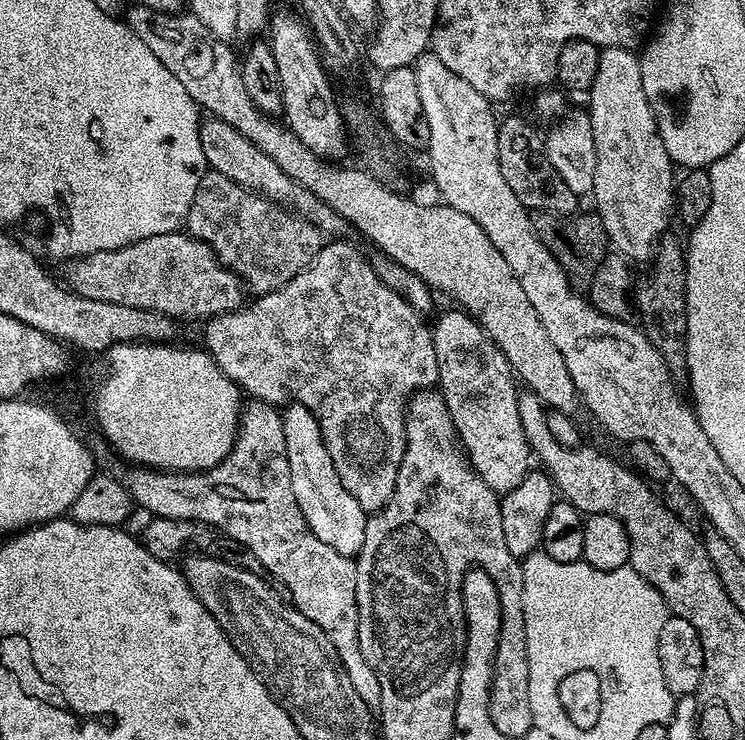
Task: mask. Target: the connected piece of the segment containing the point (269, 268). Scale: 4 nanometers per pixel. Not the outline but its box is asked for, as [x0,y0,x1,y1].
[186,170,322,294]

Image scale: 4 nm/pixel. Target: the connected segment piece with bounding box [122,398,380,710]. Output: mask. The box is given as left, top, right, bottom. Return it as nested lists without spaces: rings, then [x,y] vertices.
[[[255,398],[249,399],[243,405],[233,448],[220,464],[214,465],[208,471],[163,471],[141,466],[129,468],[129,472],[122,476],[122,483],[140,508],[142,506],[146,511],[152,512],[148,514],[153,517],[194,520],[201,526],[209,524],[210,527],[225,532],[230,539],[237,540],[242,547],[249,548],[253,558],[265,568],[263,571],[273,581],[281,580],[284,583],[283,591],[290,597],[291,603],[306,618],[310,618],[310,622],[318,625],[322,634],[326,634],[326,638],[330,638],[330,646],[334,646],[338,654],[341,668],[346,674],[350,674],[350,682],[354,685],[354,690],[358,690],[358,698],[362,698],[362,702],[366,702],[369,708],[379,709],[378,674],[374,674],[370,662],[366,662],[362,646],[358,642],[356,561],[353,557],[338,554],[338,550],[326,546],[326,542],[322,542],[322,538],[318,538],[318,534],[310,530],[298,506],[298,498],[294,498],[294,486],[290,482],[284,418],[273,405]]]

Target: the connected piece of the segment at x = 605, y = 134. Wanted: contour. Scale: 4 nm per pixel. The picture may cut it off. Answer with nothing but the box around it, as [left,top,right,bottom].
[586,48,674,262]

